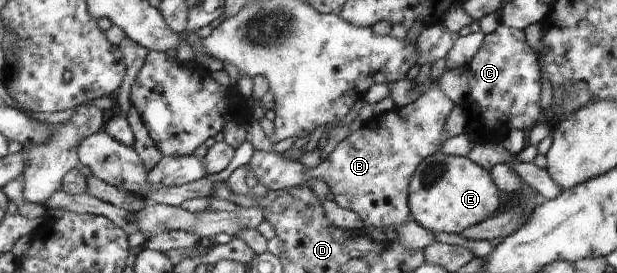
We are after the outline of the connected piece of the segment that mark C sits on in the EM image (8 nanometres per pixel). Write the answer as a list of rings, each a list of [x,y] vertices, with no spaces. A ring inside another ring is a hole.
[[[500,24],[495,31],[485,35],[483,45],[473,56],[473,59],[467,64],[468,85],[471,99],[477,103],[477,107],[483,113],[485,123],[493,125],[493,119],[501,121],[507,131],[511,129],[531,129],[539,121],[541,115],[541,105],[539,105],[539,95],[541,95],[541,71],[539,71],[537,55],[525,41],[523,31],[507,27]]]

